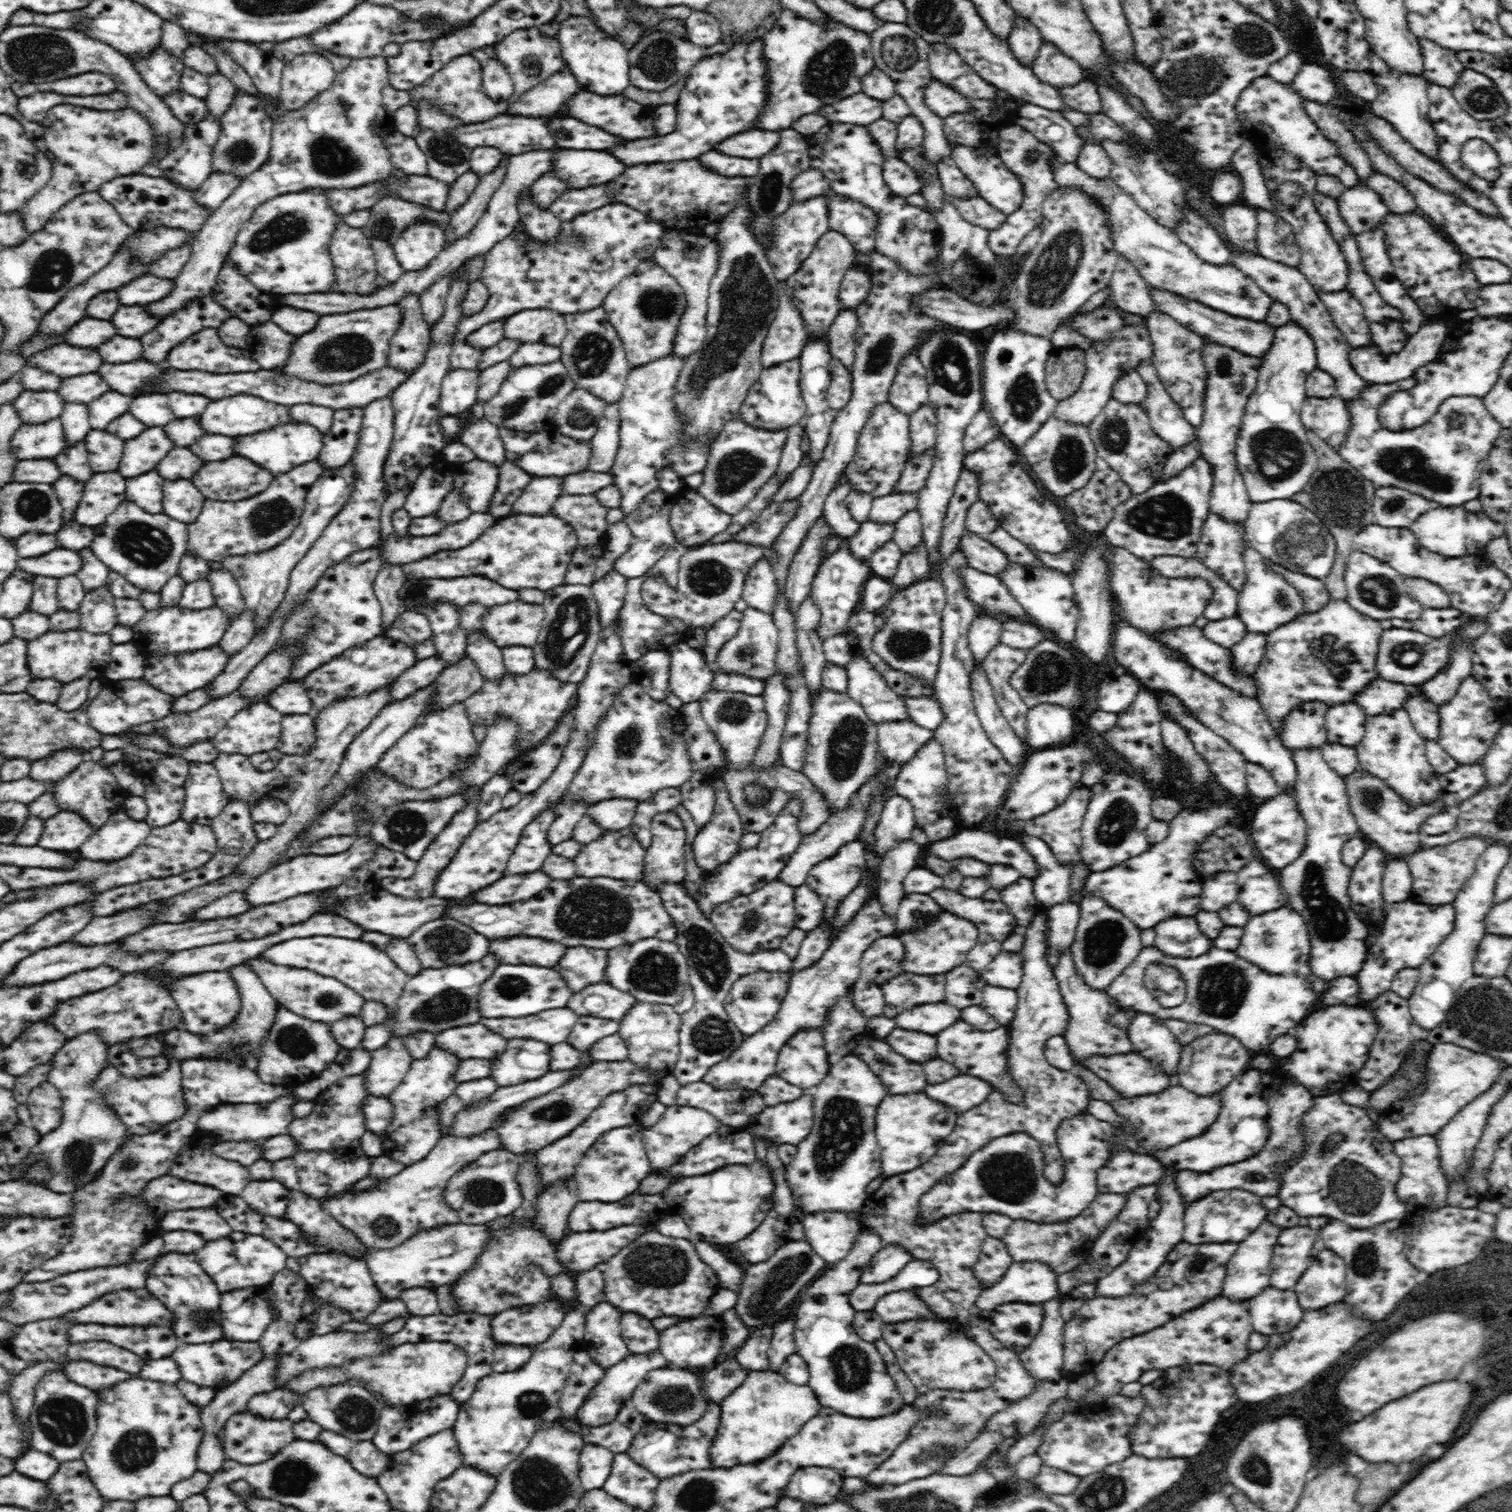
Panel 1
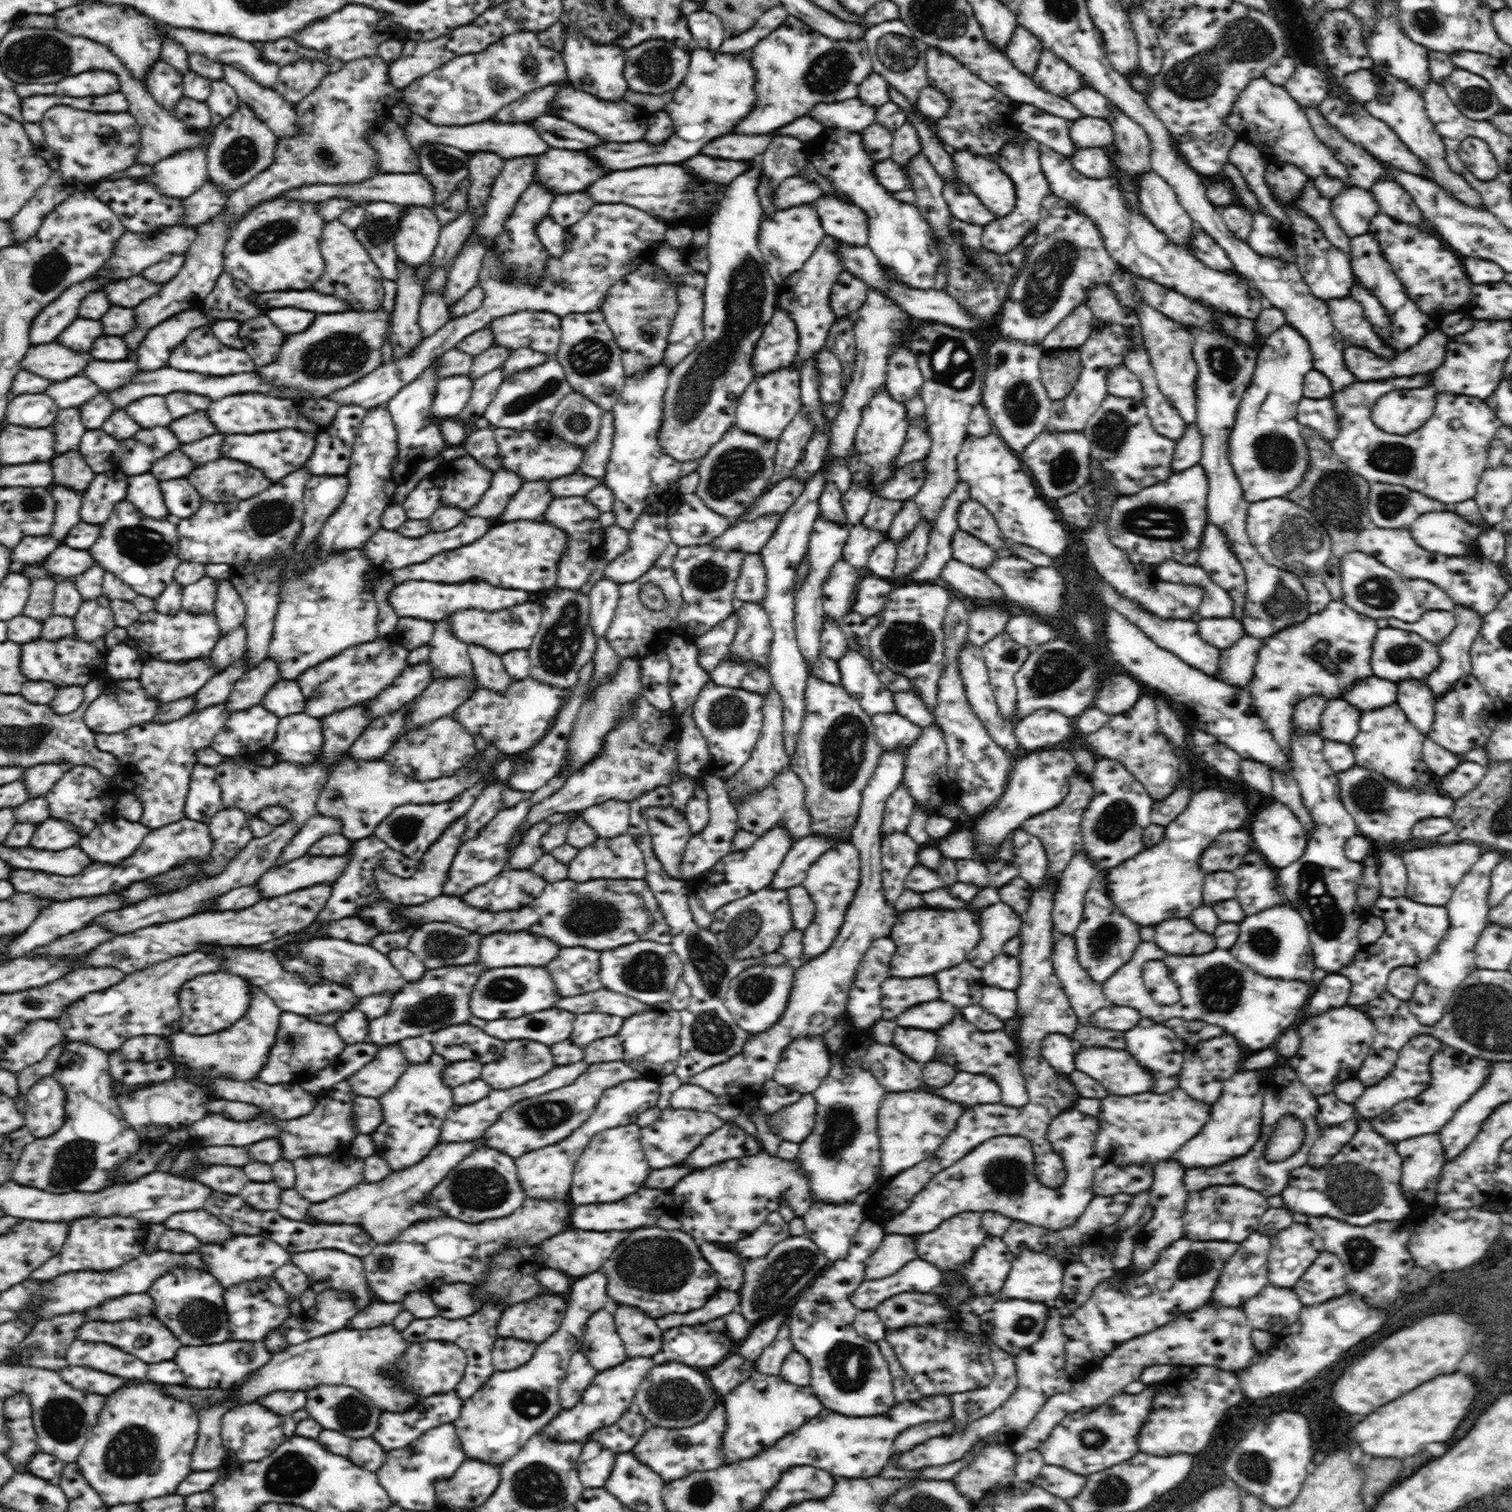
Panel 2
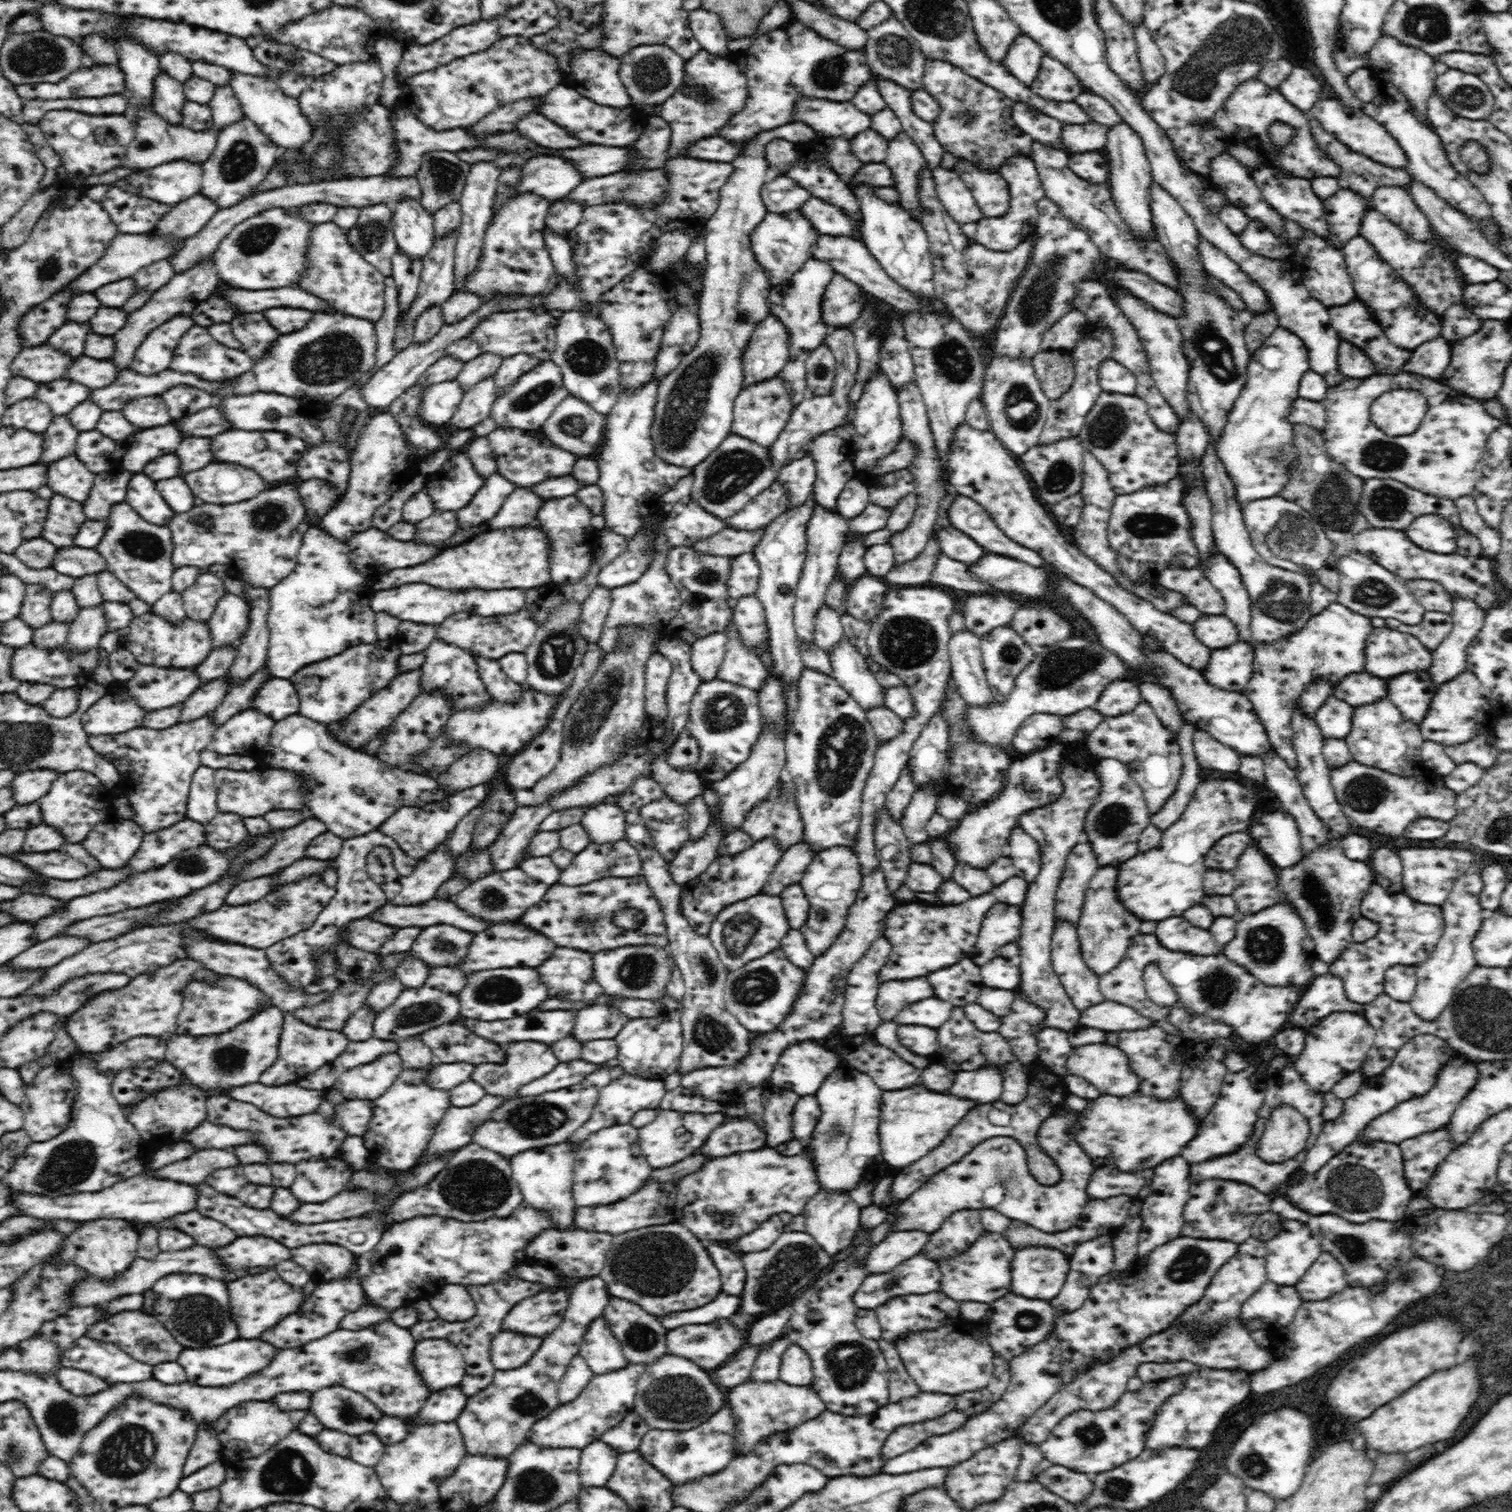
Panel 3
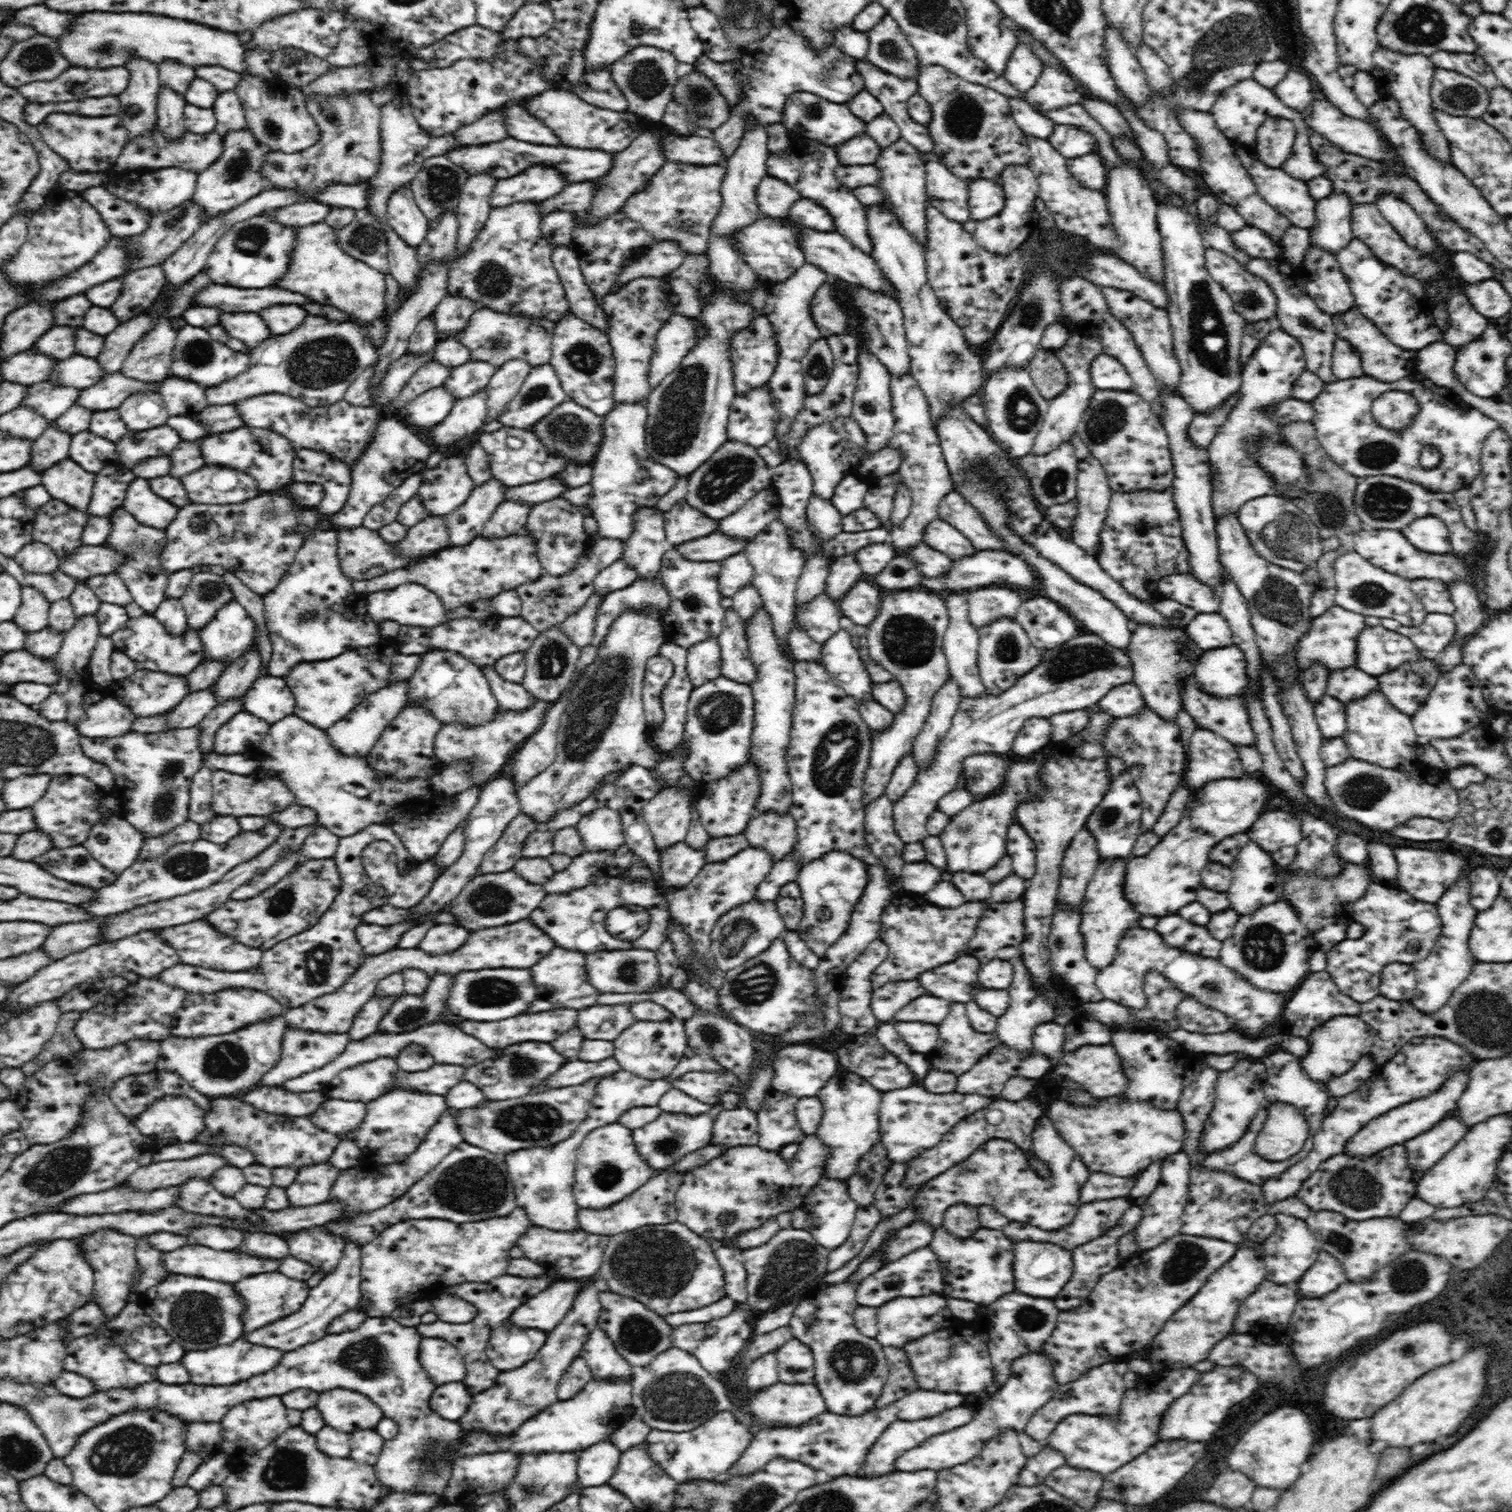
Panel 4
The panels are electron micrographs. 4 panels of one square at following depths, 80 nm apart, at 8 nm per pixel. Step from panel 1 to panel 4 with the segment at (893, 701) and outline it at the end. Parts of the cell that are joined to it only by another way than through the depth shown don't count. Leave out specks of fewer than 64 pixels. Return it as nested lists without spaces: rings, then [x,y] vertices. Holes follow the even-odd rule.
[[[844,629],[837,630],[821,644],[822,662],[832,680],[857,702],[873,699],[874,681],[863,658]]]

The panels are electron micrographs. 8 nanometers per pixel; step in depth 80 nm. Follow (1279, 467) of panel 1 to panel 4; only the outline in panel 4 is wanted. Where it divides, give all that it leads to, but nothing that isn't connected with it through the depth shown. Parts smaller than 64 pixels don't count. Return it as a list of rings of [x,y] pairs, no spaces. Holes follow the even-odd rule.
[[[1275,326],[1268,336],[1260,342],[1251,359],[1243,366],[1239,402],[1230,410],[1226,422],[1223,422],[1222,426],[1218,428],[1218,434],[1212,439],[1210,446],[1207,448],[1210,466],[1215,470],[1213,479],[1211,479],[1211,505],[1216,520],[1220,520],[1224,514],[1237,514],[1238,509],[1253,498],[1273,494],[1273,484],[1275,482],[1261,469],[1255,458],[1249,454],[1249,450],[1258,439],[1264,437],[1278,437],[1278,439],[1284,441],[1283,425],[1271,421],[1271,412],[1278,404],[1292,398],[1293,382],[1304,370],[1306,370],[1305,354],[1301,344],[1278,326]]]

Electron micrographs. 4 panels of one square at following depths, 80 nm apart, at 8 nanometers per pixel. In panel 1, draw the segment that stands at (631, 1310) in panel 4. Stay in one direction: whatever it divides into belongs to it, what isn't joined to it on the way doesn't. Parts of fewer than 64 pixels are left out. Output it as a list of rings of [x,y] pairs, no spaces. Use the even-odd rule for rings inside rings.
[[[622,1312],[621,1335],[632,1355],[650,1355],[659,1350],[658,1330],[640,1314]]]

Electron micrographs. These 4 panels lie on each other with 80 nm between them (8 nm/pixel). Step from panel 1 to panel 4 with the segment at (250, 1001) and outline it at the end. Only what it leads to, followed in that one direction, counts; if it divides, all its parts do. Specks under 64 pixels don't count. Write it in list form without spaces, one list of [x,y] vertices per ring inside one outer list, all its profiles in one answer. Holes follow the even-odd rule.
[[[281,1015],[274,1019],[262,1020],[262,1022],[250,1024],[250,1026],[246,1026],[245,1028],[240,1028],[240,1030],[228,1034],[221,1034],[220,1036],[196,1038],[166,1037],[166,1040],[159,1042],[160,1058],[156,1061],[156,1069],[175,1072],[193,1089],[211,1099],[239,1096],[241,1093],[254,1089],[259,1085],[266,1072],[278,1064],[286,1028],[284,1016]]]

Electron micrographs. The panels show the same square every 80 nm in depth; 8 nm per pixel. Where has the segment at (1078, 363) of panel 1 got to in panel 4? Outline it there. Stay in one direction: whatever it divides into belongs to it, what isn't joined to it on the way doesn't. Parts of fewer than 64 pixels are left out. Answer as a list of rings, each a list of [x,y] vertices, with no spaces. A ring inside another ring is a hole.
[[[1038,349],[1028,372],[1040,396],[1048,401],[1059,396],[1068,386],[1066,369],[1050,349]]]

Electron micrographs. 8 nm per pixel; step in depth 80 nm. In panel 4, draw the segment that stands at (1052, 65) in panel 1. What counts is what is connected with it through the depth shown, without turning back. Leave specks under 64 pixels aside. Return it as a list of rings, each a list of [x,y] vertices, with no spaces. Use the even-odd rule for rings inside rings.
[[[1042,66],[1040,78],[1025,92],[1025,101],[1040,114],[1060,110],[1080,103],[1085,98],[1085,89],[1074,82],[1061,66]]]

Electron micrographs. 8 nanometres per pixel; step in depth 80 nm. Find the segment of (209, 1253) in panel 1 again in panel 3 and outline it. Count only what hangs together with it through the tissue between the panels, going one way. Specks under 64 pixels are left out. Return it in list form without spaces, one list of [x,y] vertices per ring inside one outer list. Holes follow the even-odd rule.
[[[242,1236],[238,1238],[234,1244],[226,1246],[226,1248],[220,1248],[216,1250],[216,1254],[232,1268],[252,1268],[252,1266],[264,1266],[264,1268],[274,1269],[280,1262],[291,1258],[290,1250],[277,1242],[268,1238],[268,1236]]]

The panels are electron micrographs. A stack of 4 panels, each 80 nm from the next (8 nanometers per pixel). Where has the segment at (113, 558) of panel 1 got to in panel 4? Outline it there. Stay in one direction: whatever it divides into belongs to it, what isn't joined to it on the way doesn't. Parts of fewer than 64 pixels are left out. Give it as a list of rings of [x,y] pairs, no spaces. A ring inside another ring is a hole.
[[[123,505],[114,509],[109,516],[112,521],[112,533],[104,545],[116,549],[118,553],[122,553],[126,557],[124,564],[116,572],[125,582],[133,601],[140,606],[144,614],[154,615],[154,610],[165,598],[165,590],[169,583],[169,577],[161,568],[159,559],[164,547],[168,544],[166,543],[167,530],[158,530],[140,524],[127,510],[123,509]]]

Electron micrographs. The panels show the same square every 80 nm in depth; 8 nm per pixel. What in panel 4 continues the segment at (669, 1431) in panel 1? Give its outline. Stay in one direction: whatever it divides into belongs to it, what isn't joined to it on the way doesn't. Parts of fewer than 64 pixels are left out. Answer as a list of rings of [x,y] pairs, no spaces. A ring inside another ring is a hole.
[[[722,1411],[694,1430],[668,1432],[651,1429],[645,1446],[652,1460],[679,1485],[690,1479],[723,1477],[732,1468],[732,1464],[744,1454],[751,1439],[748,1426],[740,1423],[730,1411]]]

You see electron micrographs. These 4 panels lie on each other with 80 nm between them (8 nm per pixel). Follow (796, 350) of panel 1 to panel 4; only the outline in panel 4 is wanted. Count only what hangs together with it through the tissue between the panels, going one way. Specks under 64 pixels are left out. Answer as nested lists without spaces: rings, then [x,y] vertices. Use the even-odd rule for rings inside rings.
[[[762,314],[754,318],[748,328],[736,332],[729,342],[730,360],[733,366],[734,391],[737,396],[748,393],[750,390],[764,387],[772,373],[775,371],[779,346],[776,341],[776,333],[772,331],[770,321]]]

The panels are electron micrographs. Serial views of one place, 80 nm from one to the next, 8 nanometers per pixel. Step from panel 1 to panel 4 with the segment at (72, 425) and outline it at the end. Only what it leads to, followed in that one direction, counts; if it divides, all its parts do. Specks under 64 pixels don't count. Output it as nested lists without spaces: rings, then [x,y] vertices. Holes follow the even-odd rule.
[[[55,421],[50,422],[44,434],[32,443],[27,467],[43,473],[60,460],[68,458],[70,443],[71,434],[57,428]]]

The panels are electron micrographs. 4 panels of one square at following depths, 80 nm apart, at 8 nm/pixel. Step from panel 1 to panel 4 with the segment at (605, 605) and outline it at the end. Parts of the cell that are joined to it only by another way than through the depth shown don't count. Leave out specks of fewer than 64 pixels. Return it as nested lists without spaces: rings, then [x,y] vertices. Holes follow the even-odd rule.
[[[592,594],[578,612],[571,614],[564,622],[559,624],[561,631],[566,636],[570,636],[573,643],[581,649],[587,648],[591,638],[594,636],[597,608],[603,598],[604,596],[601,594]]]

